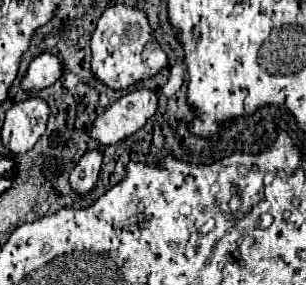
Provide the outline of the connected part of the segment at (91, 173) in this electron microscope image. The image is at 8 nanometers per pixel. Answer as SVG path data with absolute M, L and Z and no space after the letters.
M87 150L87 154L71 170L69 182L71 182L73 192L89 194L97 184L99 168L101 168L101 154L97 150Z

